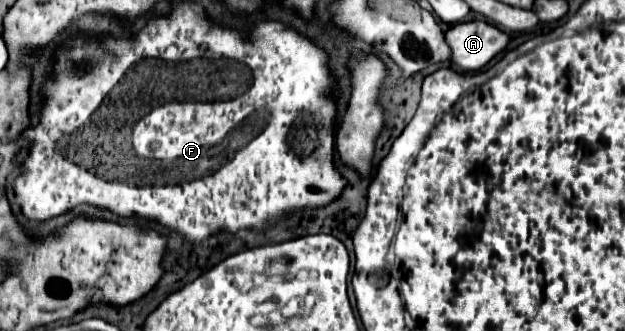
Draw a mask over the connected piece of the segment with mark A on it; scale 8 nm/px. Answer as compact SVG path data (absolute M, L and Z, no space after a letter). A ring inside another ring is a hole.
M487 21L457 23L445 33L445 37L453 51L451 61L463 71L479 71L511 41L505 31Z

